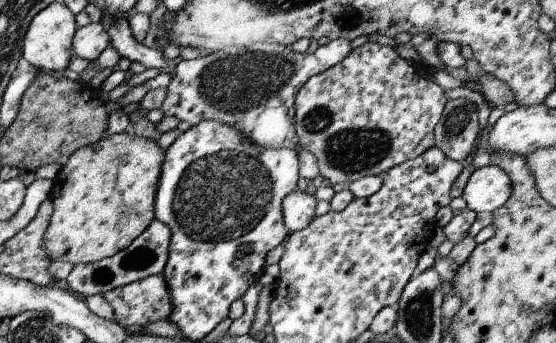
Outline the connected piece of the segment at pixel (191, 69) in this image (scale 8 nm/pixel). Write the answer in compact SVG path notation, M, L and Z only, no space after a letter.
M337 38L325 46L319 46L315 52L309 52L309 54L307 52L297 54L291 50L290 46L255 43L248 47L231 46L194 60L183 60L175 67L172 80L167 86L167 98L163 101L160 110L165 116L175 116L191 126L205 120L219 120L227 126L235 126L237 130L247 134L250 142L255 142L257 146L263 146L263 148L297 149L298 146L293 144L296 134L294 105L299 90L307 80L322 74L341 62L343 58L347 58L351 50L353 50L351 40Z

